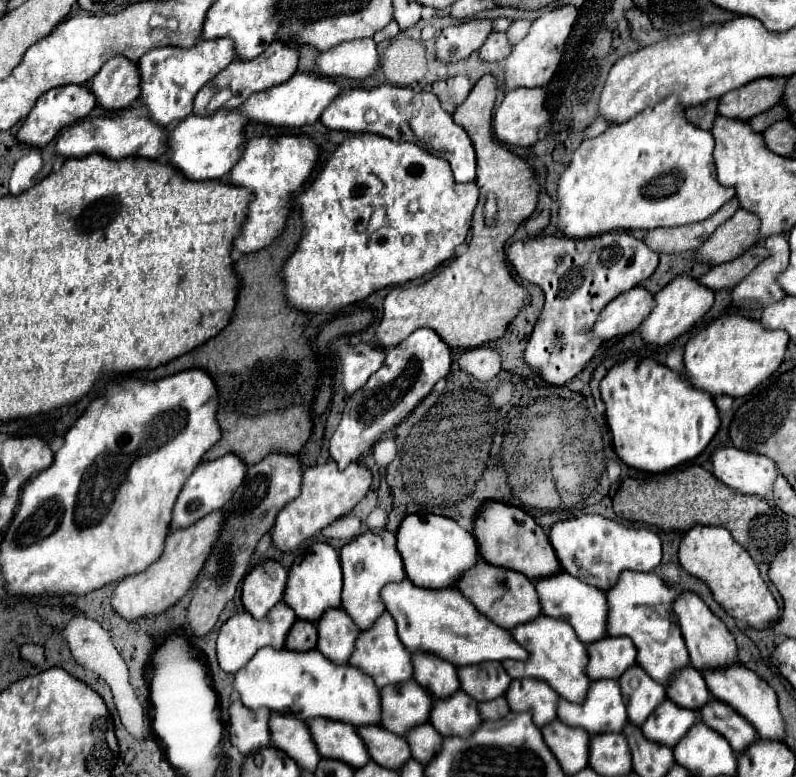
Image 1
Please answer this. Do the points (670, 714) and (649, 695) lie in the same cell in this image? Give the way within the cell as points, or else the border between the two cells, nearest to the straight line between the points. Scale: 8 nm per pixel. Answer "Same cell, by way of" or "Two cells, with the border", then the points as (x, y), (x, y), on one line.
Two cells, with the border (639, 728), (668, 699)

